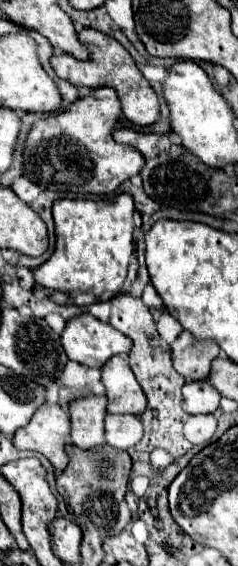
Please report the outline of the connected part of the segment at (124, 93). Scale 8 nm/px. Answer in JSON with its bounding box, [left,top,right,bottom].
[51,28,159,126]

